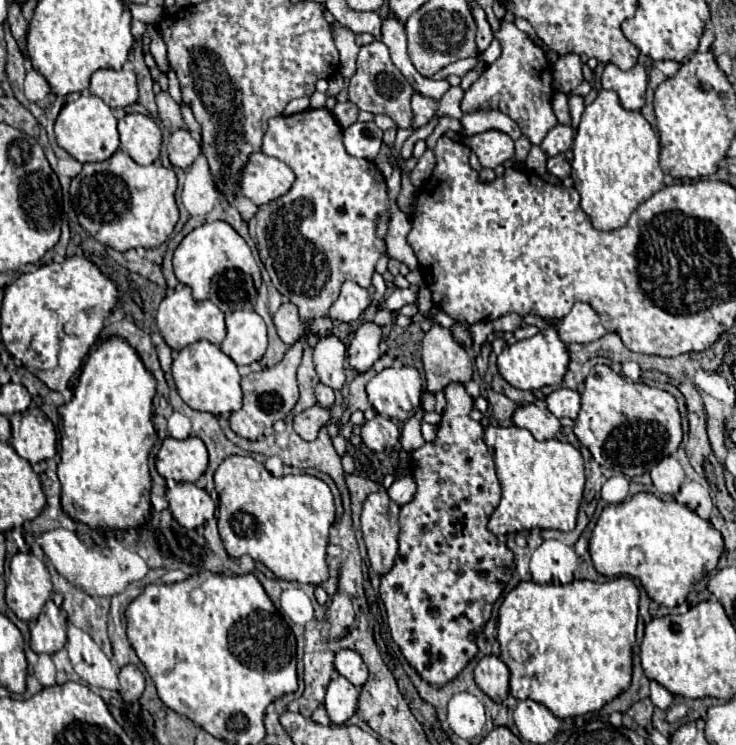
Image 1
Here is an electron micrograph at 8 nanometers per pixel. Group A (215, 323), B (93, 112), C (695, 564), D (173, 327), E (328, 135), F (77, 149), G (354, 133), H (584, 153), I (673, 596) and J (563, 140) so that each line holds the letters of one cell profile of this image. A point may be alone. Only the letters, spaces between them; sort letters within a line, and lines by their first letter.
A D
B F
C I
E
G
H
J

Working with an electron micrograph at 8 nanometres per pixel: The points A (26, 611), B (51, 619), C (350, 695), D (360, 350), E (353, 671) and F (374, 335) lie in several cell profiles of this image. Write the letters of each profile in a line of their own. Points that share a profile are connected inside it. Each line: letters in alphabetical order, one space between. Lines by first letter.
A
B
C
D F
E

